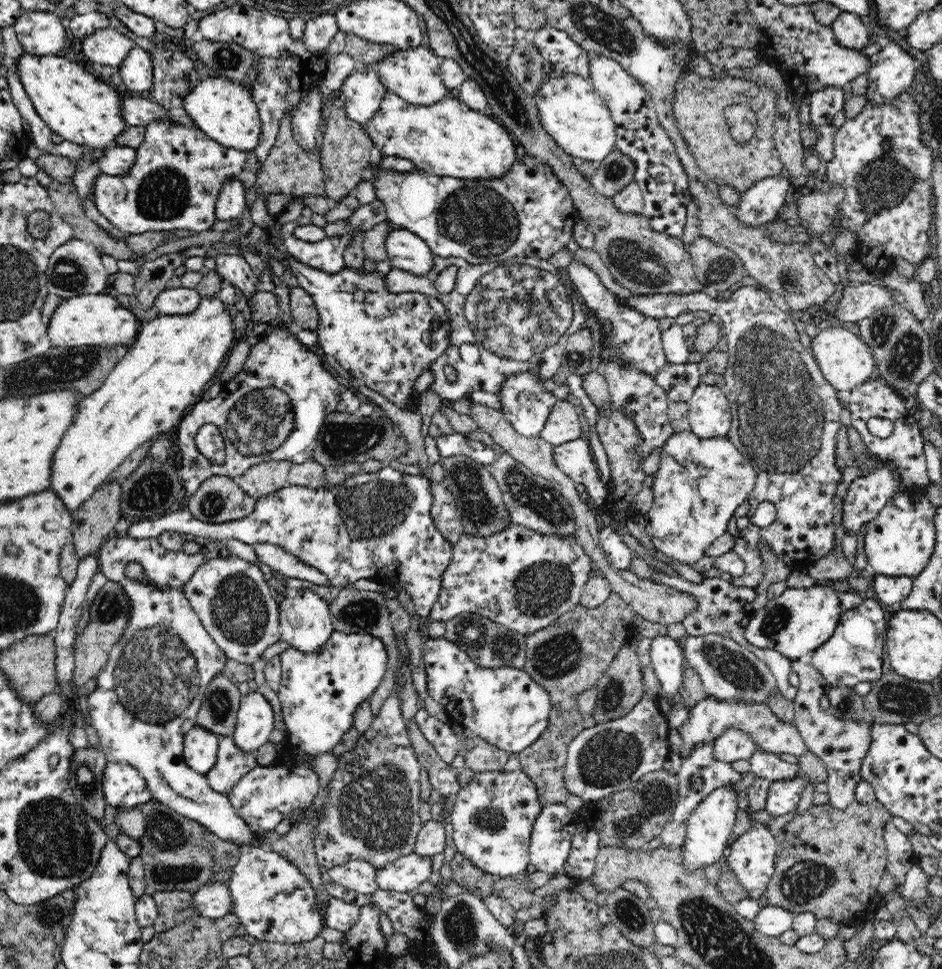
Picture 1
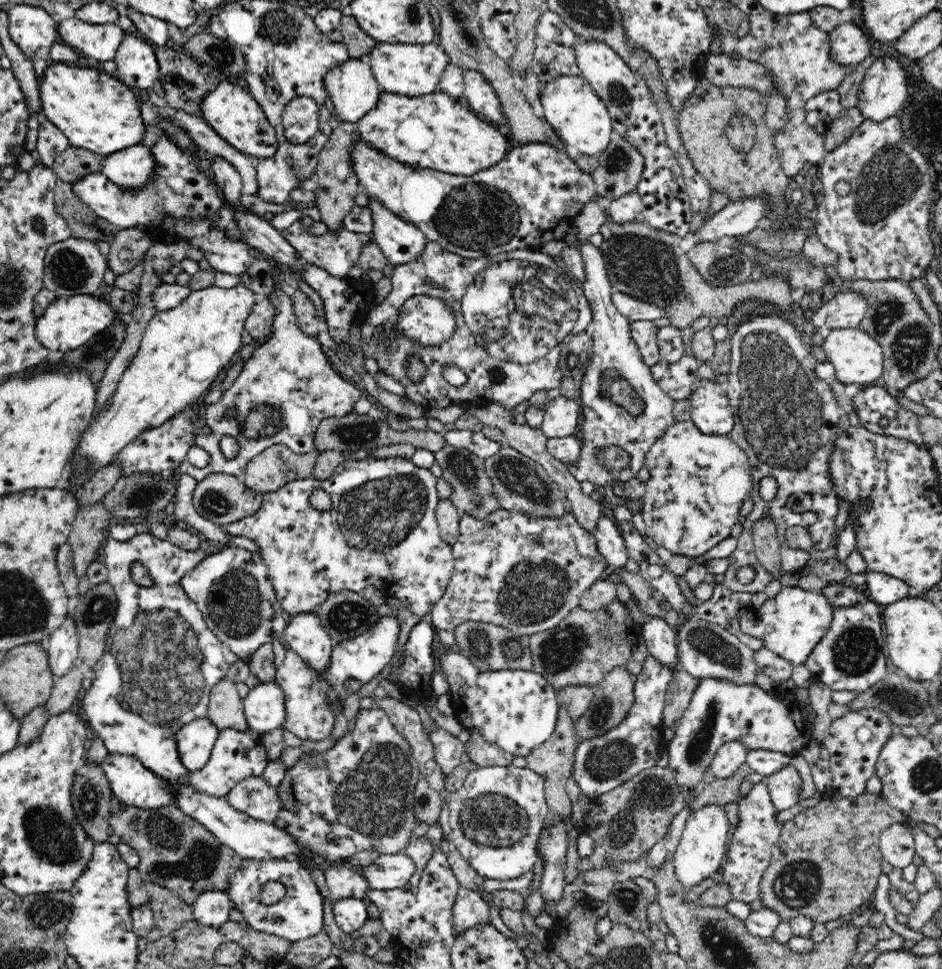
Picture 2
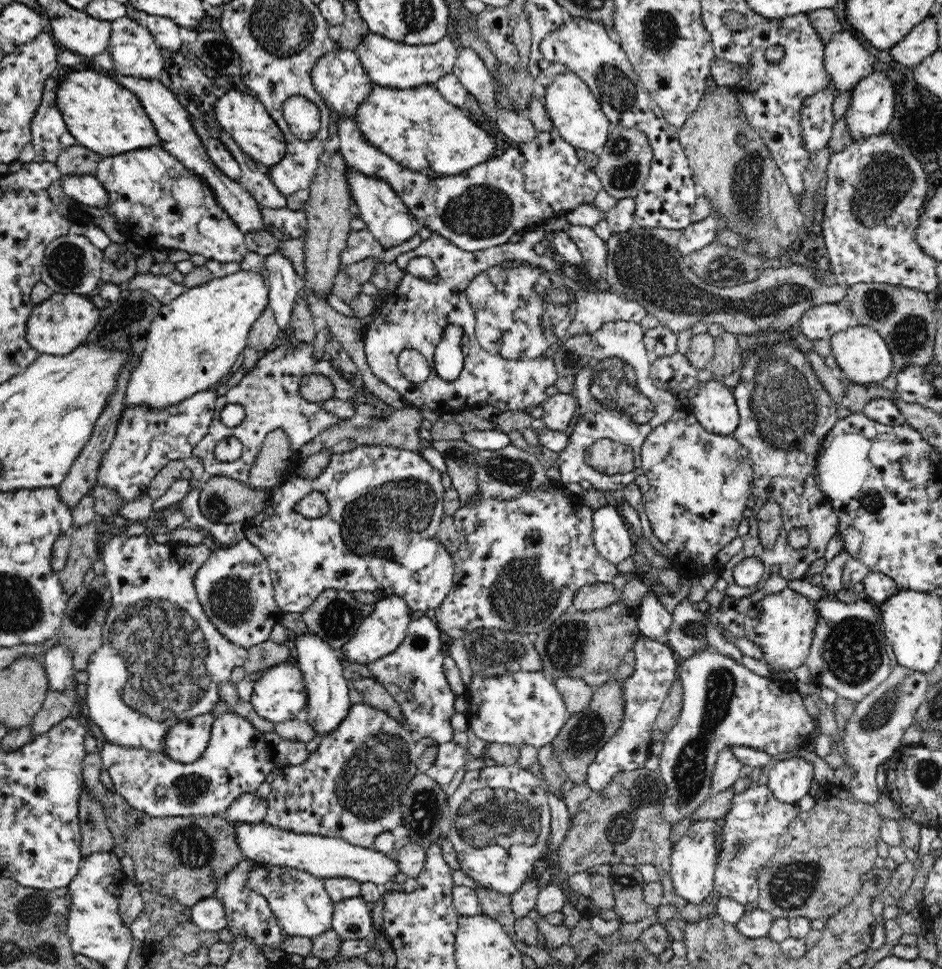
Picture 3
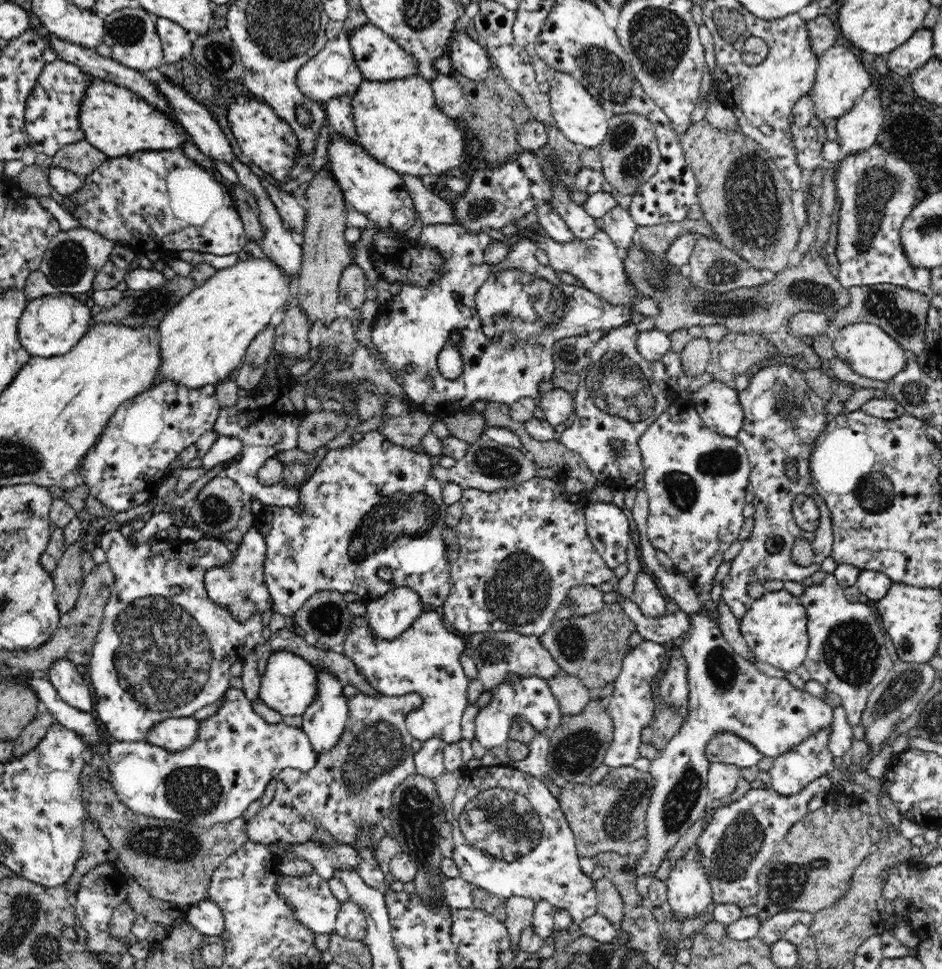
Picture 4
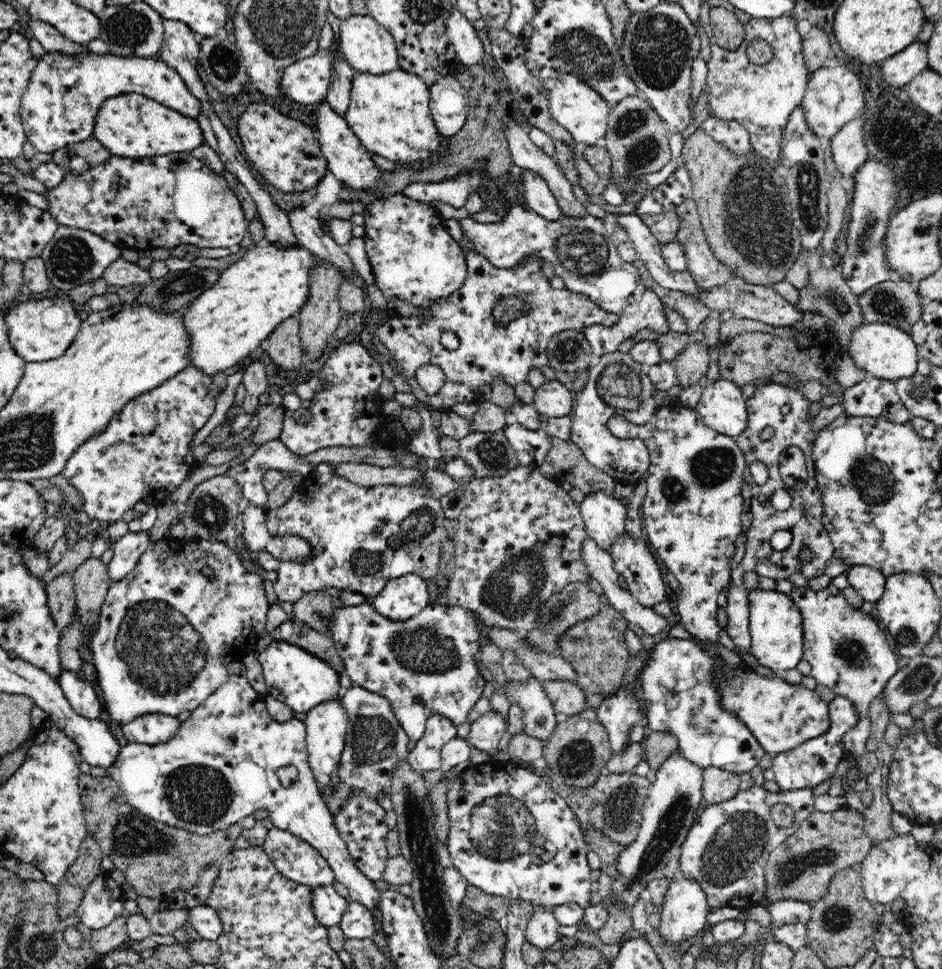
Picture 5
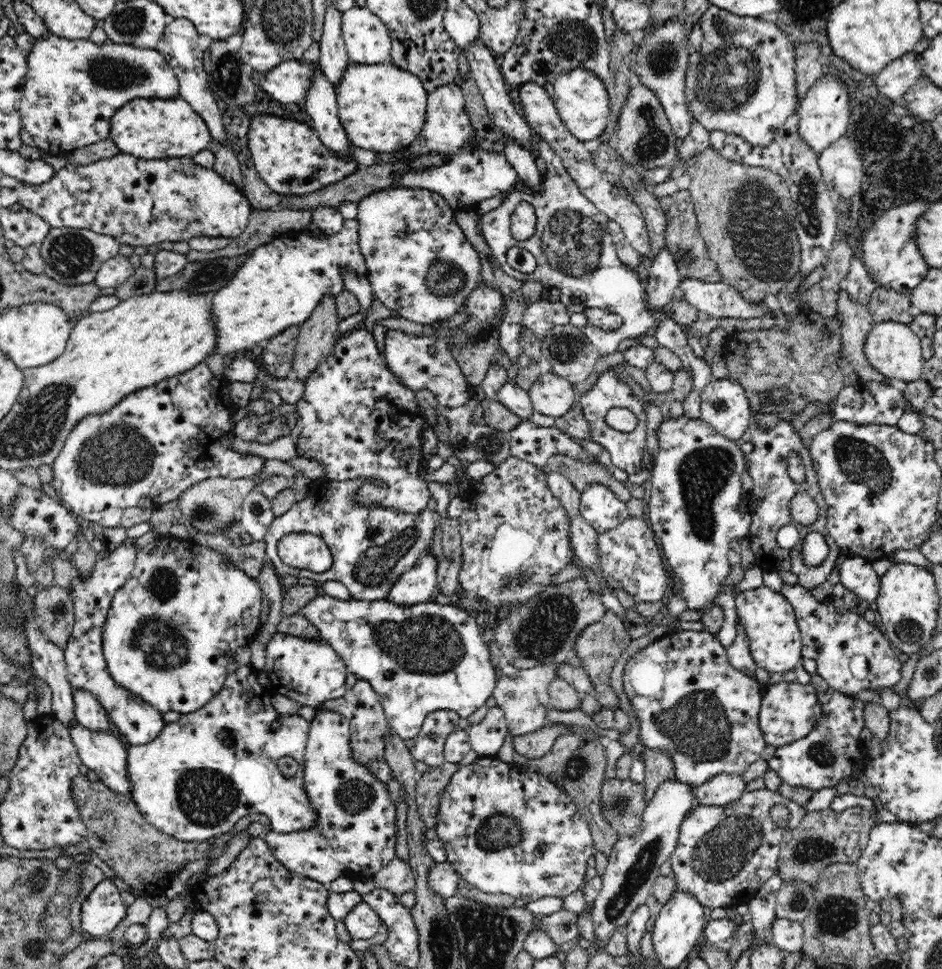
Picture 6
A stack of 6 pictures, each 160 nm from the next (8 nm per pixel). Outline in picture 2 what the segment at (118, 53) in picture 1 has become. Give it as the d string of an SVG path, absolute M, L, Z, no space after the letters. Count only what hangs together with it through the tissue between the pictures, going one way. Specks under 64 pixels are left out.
M76 16L59 22L57 29L61 43L102 63L114 61L126 34L115 23L92 24Z

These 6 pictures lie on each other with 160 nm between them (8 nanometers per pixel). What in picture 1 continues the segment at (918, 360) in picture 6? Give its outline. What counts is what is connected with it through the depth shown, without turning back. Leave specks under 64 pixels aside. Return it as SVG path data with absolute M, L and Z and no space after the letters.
M841 325L824 328L810 340L809 348L824 379L839 395L847 395L876 376L871 350L853 327Z

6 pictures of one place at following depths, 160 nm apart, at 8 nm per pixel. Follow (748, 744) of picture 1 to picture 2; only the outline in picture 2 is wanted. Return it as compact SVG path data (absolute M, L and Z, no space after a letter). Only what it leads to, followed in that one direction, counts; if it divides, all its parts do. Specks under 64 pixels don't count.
M732 740L722 744L715 752L714 760L711 762L711 772L714 778L728 778L746 762L748 749L739 740Z

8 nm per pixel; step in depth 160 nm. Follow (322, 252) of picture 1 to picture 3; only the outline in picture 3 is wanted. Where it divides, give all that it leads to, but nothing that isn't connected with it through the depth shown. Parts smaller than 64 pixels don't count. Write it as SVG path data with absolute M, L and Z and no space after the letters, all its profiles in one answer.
M366 228L362 230L351 230L348 235L346 248L340 252L340 266L338 270L344 270L351 264L364 260L366 256L382 254L384 249L376 241L373 234Z

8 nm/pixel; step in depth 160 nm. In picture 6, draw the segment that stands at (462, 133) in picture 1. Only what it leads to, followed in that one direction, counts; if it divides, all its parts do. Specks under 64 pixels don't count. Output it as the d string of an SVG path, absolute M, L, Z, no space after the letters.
M351 64L335 90L339 119L353 146L379 154L405 150L417 141L426 122L427 90L410 71L388 64Z

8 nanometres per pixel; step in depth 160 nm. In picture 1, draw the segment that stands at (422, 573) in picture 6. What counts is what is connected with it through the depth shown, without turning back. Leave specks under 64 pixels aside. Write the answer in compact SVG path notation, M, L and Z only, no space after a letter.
M334 630L334 632L330 635L330 638L328 638L328 640L326 640L326 642L322 644L316 652L302 652L294 647L290 647L288 650L282 652L282 654L279 654L279 657L281 662L281 683L277 695L280 699L280 704L282 705L282 718L287 728L287 738L283 749L285 751L278 756L279 758L284 759L285 767L278 768L274 765L268 767L257 766L256 768L250 770L250 772L247 772L227 794L232 807L234 807L234 811L236 811L237 814L244 819L244 822L246 822L248 827L250 827L251 831L257 829L258 827L262 830L274 831L275 826L280 824L284 818L289 818L289 816L298 809L307 809L319 797L319 792L322 788L321 780L318 773L313 768L309 767L309 760L321 755L322 753L332 753L332 750L336 748L336 745L340 744L344 734L354 727L354 714L356 714L356 709L360 706L360 704L362 704L362 702L366 700L368 701L368 698L376 692L376 688L378 688L378 685L382 682L382 678L384 678L388 663L388 655L386 655L385 644L379 639L379 637L372 636L370 634L350 634L340 630Z

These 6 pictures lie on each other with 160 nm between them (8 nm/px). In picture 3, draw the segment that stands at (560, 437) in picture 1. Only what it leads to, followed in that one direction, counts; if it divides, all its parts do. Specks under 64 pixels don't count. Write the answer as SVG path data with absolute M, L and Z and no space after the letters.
M571 393L556 394L540 407L543 410L541 419L549 430L564 432L574 424L578 406L578 401Z

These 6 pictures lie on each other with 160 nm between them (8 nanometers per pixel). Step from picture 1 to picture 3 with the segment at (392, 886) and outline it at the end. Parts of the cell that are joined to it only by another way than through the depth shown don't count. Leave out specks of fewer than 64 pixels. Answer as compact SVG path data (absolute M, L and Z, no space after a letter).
M238 823L232 824L234 840L245 859L253 863L265 863L276 867L291 867L309 873L320 879L346 878L356 880L360 884L370 882L375 886L391 884L392 880L402 874L395 851L383 853L361 846L354 846L344 839L290 832L272 824Z

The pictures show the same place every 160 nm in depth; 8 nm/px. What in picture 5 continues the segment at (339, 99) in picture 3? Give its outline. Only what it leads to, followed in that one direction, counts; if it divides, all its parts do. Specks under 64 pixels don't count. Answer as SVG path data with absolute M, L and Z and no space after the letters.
M328 11L327 22L329 22L333 28L333 43L327 48L320 50L318 54L314 54L314 56L293 62L289 67L286 67L283 72L281 82L283 94L297 104L307 105L323 103L327 98L327 90L329 89L330 81L333 78L335 64L340 59L344 59L342 53L342 34L340 34L342 20L332 14L332 12Z

